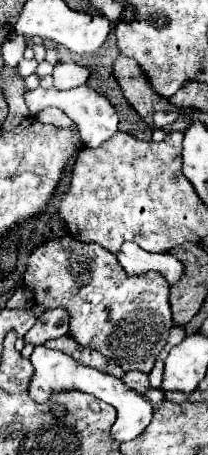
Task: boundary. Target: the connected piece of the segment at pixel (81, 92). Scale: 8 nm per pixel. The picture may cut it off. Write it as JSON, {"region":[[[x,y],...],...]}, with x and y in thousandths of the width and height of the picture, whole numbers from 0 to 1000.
{"region":[[[375,189],[375,193],[346,193],[346,198],[308,198],[308,202],[269,198],[269,193],[240,193],[240,198],[221,198],[221,193],[125,198],[115,220],[125,220],[144,255],[183,251],[192,242],[212,242],[231,233],[269,233],[298,246],[317,246],[375,273],[385,303],[394,303],[404,321],[423,321],[423,325],[490,321],[529,299],[548,299],[567,290],[567,251],[558,251],[558,237],[510,220],[510,211],[471,207],[433,189]]]}

